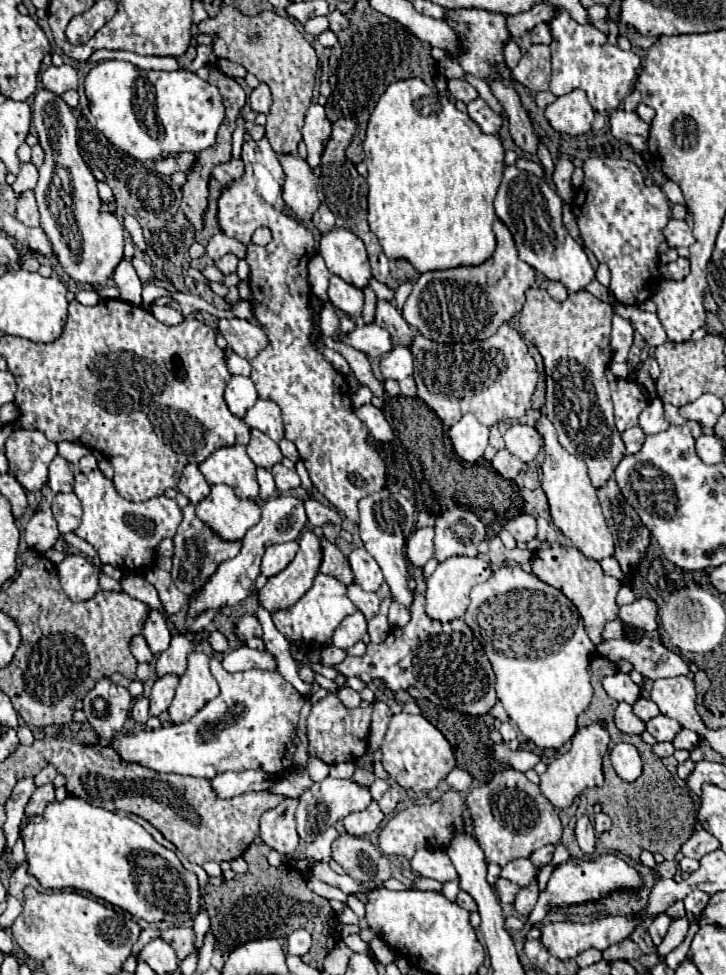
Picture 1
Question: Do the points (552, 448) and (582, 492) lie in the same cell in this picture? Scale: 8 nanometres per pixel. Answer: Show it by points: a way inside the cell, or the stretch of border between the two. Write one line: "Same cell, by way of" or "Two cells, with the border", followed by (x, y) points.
Same cell, by way of (570, 477)

